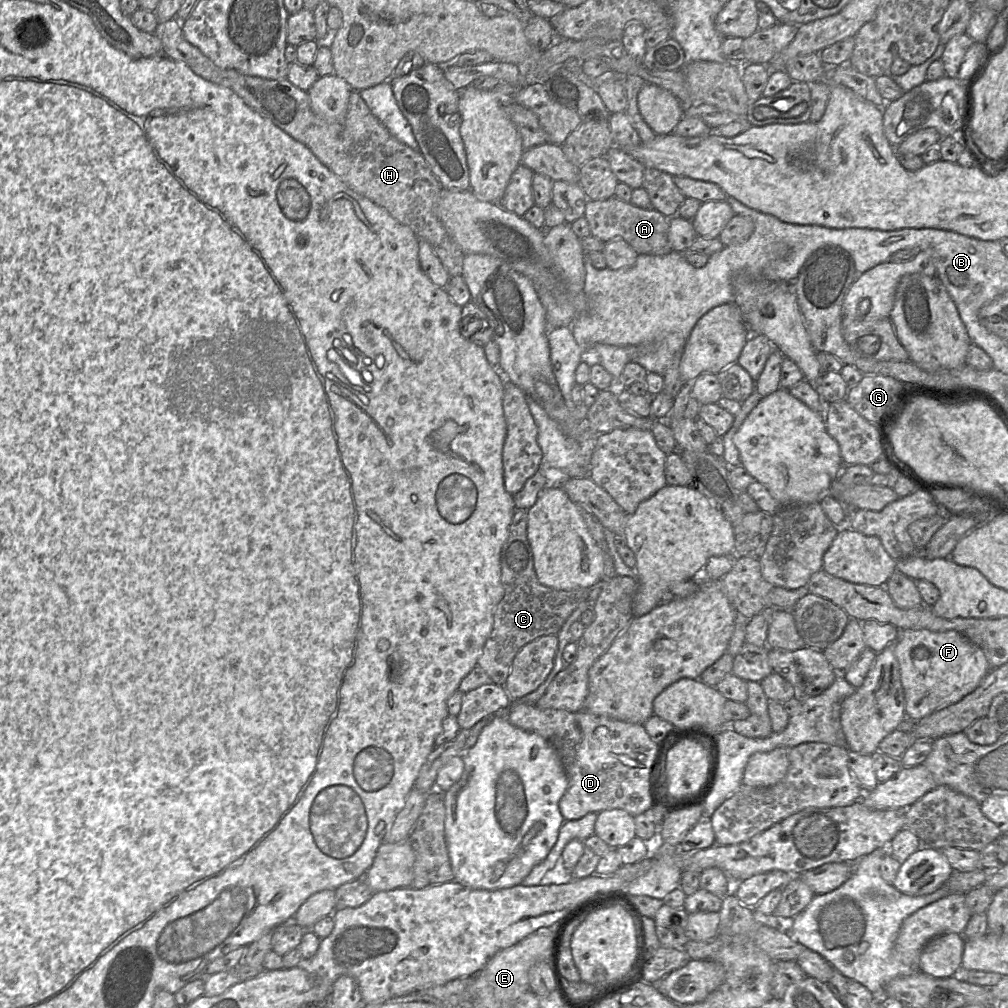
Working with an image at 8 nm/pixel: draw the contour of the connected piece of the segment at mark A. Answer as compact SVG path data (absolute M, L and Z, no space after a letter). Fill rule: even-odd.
M615 197L607 200L588 200L584 218L589 224L591 235L604 243L624 240L638 255L665 255L673 251L668 240L671 217L661 214L654 208L642 209Z

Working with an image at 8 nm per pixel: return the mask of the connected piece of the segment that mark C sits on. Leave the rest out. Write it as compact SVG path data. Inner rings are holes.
M516 509L509 527L508 538L500 551L501 583L504 589L503 598L494 611L493 629L489 635L477 665L490 677L492 683L504 685L510 673L512 662L517 652L527 643L544 635L557 634L570 614L582 603L587 601L589 588L557 590L541 584L534 569L532 548L527 537L528 511Z

